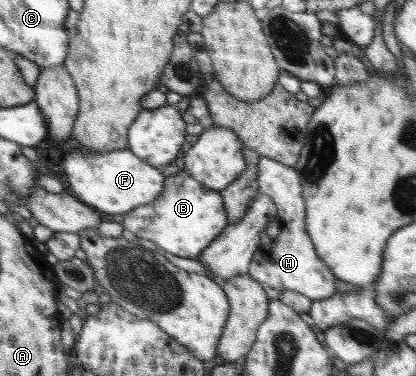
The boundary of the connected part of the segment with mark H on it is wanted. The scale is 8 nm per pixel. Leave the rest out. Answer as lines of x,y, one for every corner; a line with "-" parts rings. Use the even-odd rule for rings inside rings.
261,157
257,186
259,193
268,195
275,203
281,230
278,236
272,239
273,244
269,250
257,248
248,266
249,275
263,285
268,301
278,299
284,290
301,292
312,301
333,296
337,292
335,276
315,252
316,246
305,230
305,199
295,168

